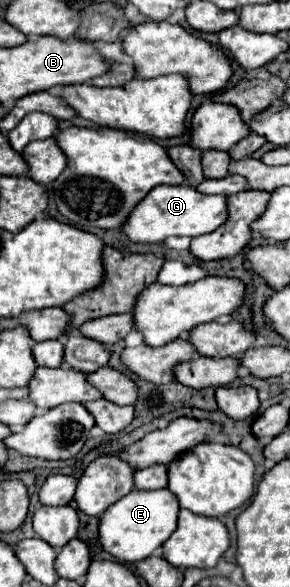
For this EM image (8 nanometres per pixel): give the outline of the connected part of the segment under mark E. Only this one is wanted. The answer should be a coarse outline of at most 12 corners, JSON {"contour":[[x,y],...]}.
{"contour":[[132,490],[100,518],[118,562],[152,556],[176,530],[176,496]]}

